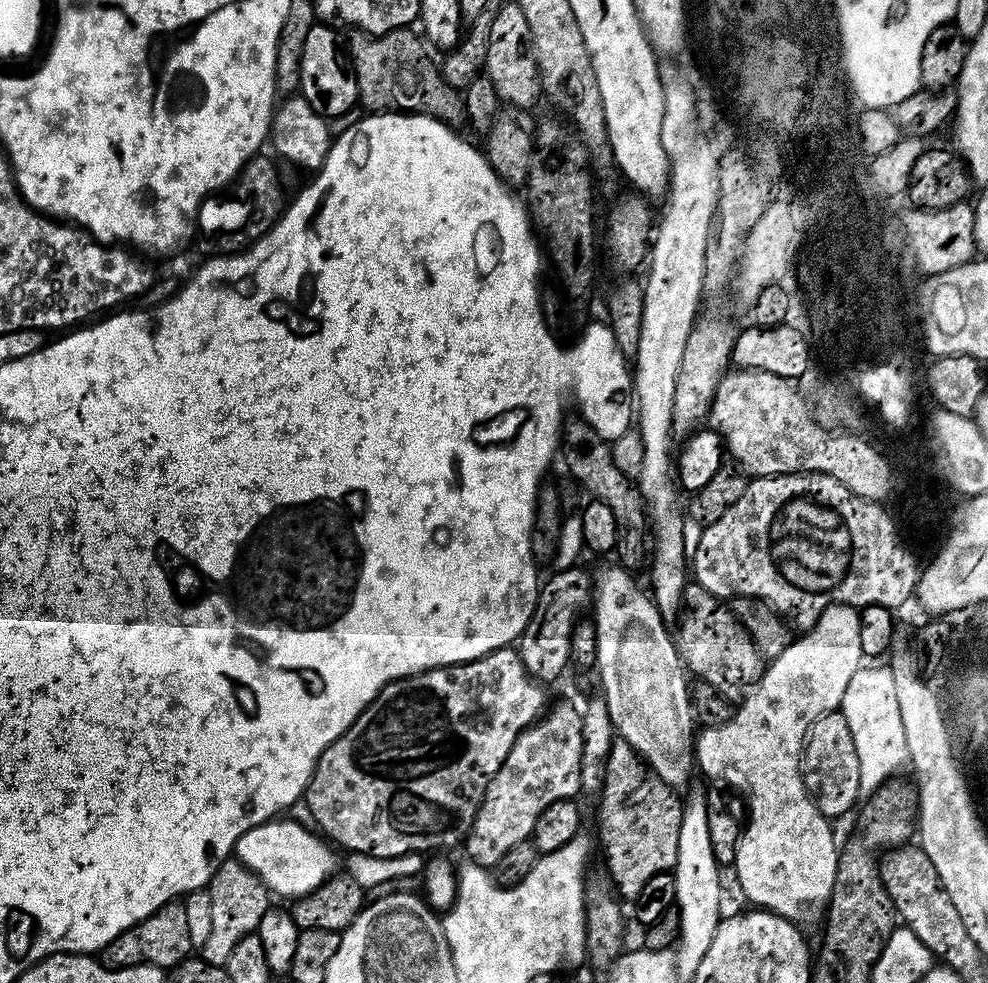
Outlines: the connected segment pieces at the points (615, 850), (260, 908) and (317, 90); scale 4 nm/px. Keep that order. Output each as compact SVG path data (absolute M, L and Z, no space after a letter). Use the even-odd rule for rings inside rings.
M613 743L608 767L604 769L604 784L598 793L600 844L612 875L611 883L625 901L634 902L654 874L673 871L678 858L679 827L686 819L686 812L680 809L676 796L677 793L641 759L631 743ZM651 816L652 824L644 824Z
M235 858L226 859L218 866L206 891L210 894L212 929L198 952L206 963L224 966L238 944L255 933L258 922L262 922L262 914L270 907L270 893L268 887Z
M317 22L305 31L304 53L300 67L299 95L314 106L319 116L333 118L344 116L352 107L357 107L360 99L356 71L352 69L349 49L346 47L345 37L339 36L335 27L324 22Z

